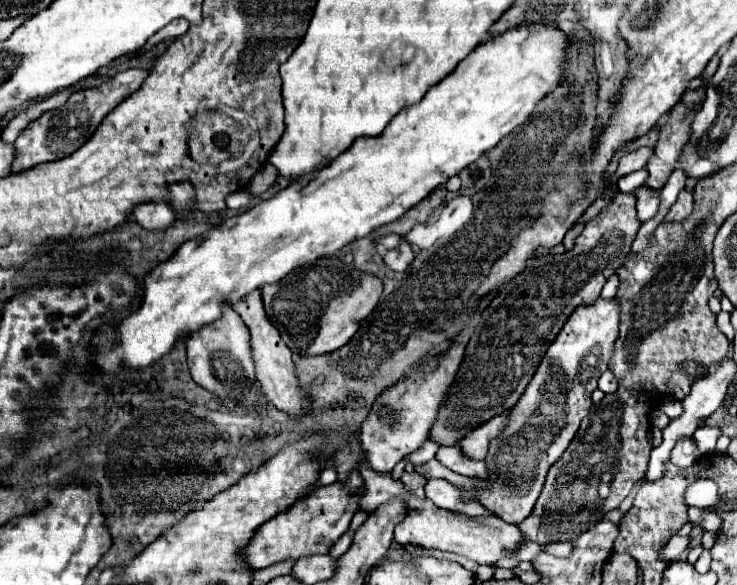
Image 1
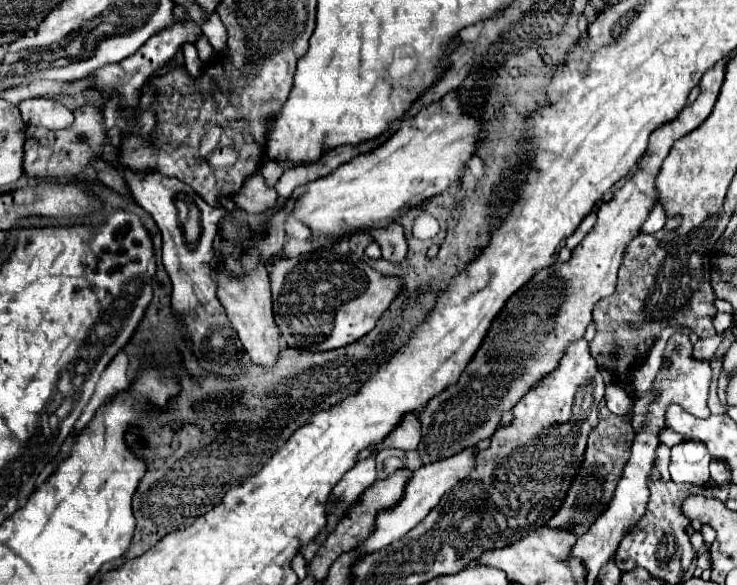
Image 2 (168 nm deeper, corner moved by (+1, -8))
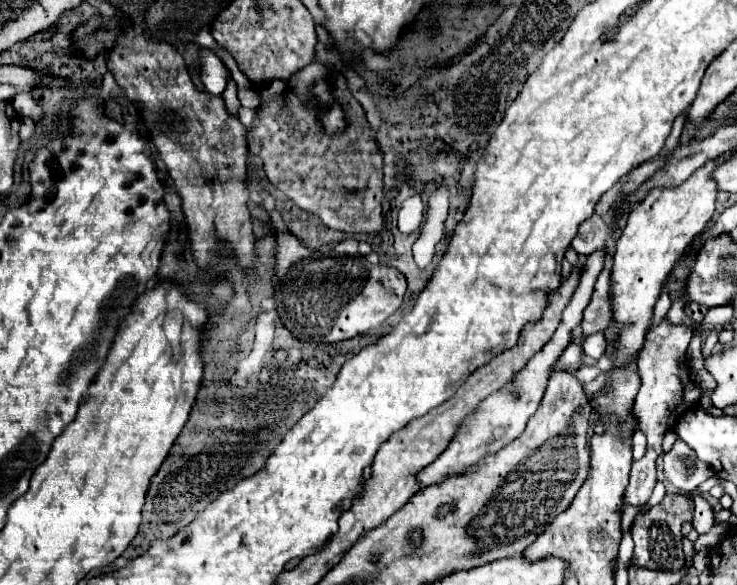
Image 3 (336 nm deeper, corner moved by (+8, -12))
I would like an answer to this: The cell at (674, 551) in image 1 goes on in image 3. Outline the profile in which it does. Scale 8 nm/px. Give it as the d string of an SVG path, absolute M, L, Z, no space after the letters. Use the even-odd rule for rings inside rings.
M697 488L693 492L693 502L695 502L695 514L693 514L693 528L699 532L699 536L707 534L713 528L713 510L709 502L703 498L703 492Z

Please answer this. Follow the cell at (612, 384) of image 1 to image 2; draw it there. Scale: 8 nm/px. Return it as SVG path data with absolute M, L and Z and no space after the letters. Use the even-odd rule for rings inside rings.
M616 384L606 386L606 406L616 416L624 416L624 420L632 420L632 398L626 390L618 388Z

